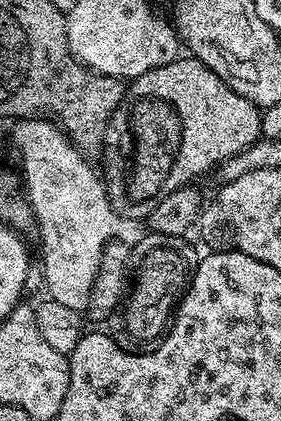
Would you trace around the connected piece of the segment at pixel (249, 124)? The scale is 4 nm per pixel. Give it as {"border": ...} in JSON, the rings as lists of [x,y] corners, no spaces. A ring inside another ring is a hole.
{"border":[[[181,57],[170,61],[170,65],[162,65],[158,69],[150,69],[146,73],[142,73],[138,78],[131,80],[127,84],[128,92],[124,95],[124,100],[117,105],[116,108],[111,108],[110,114],[107,116],[102,132],[102,160],[104,159],[104,171],[102,167],[102,182],[104,184],[104,193],[108,198],[113,212],[117,216],[120,215],[124,219],[140,219],[147,220],[151,211],[159,205],[163,198],[168,194],[174,194],[181,190],[185,185],[188,185],[195,175],[200,175],[203,171],[219,168],[220,164],[226,162],[230,157],[234,157],[239,151],[246,150],[250,144],[255,143],[261,138],[260,134],[260,117],[262,114],[261,108],[255,103],[246,101],[246,97],[242,97],[238,93],[234,93],[234,89],[230,89],[230,85],[226,85],[221,79],[211,71],[206,65],[202,65],[202,61],[191,57]]]}

